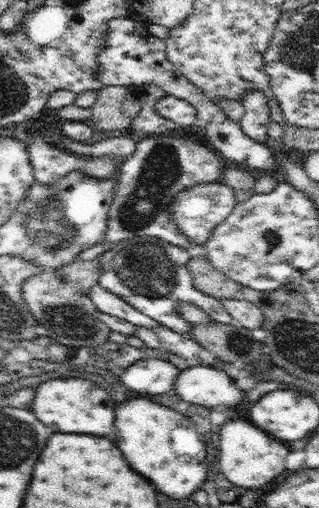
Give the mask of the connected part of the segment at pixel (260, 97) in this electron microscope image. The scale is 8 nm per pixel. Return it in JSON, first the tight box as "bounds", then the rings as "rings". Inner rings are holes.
{"bounds":[240,88,271,143],"rings":[[[256,88],[244,92],[241,100],[244,115],[240,120],[242,131],[257,142],[269,143],[268,126],[271,124],[267,93]]]}

